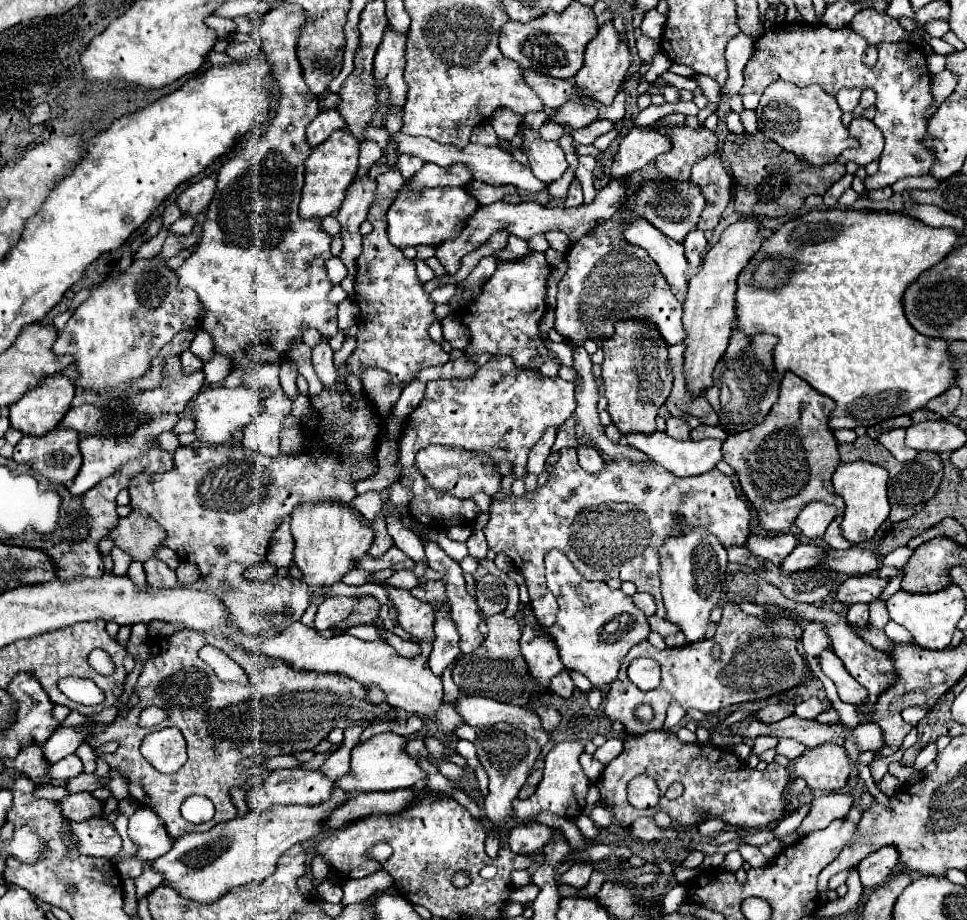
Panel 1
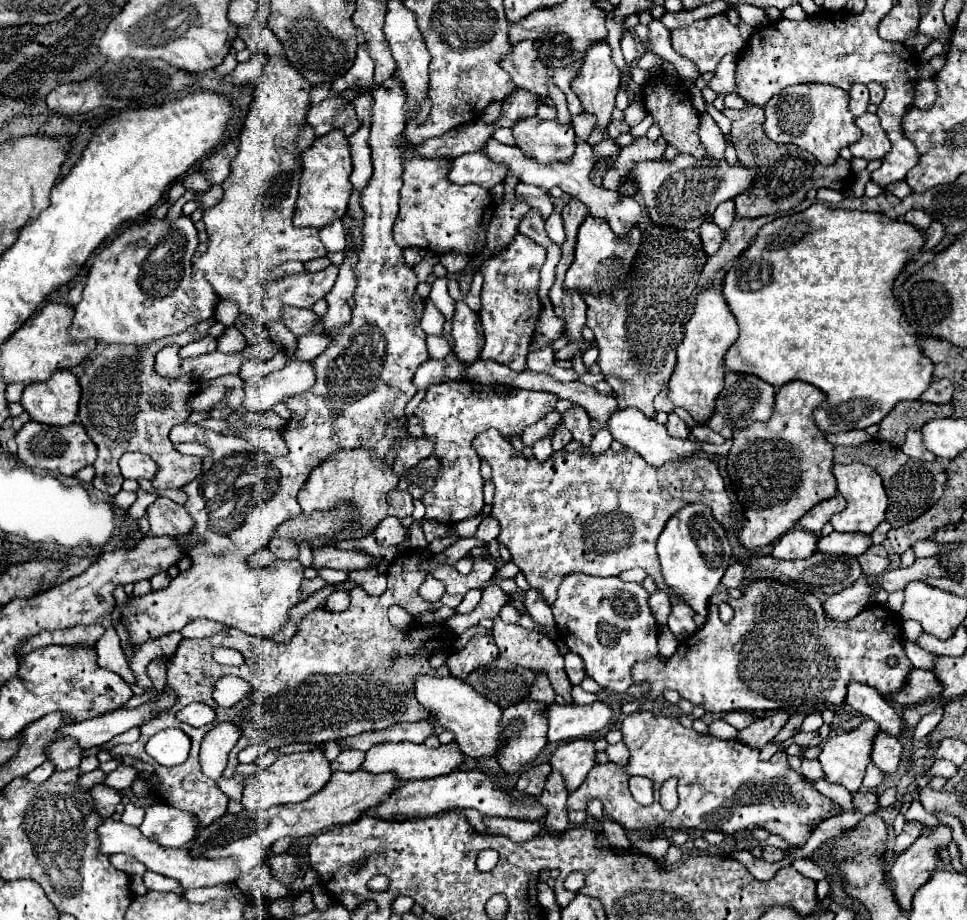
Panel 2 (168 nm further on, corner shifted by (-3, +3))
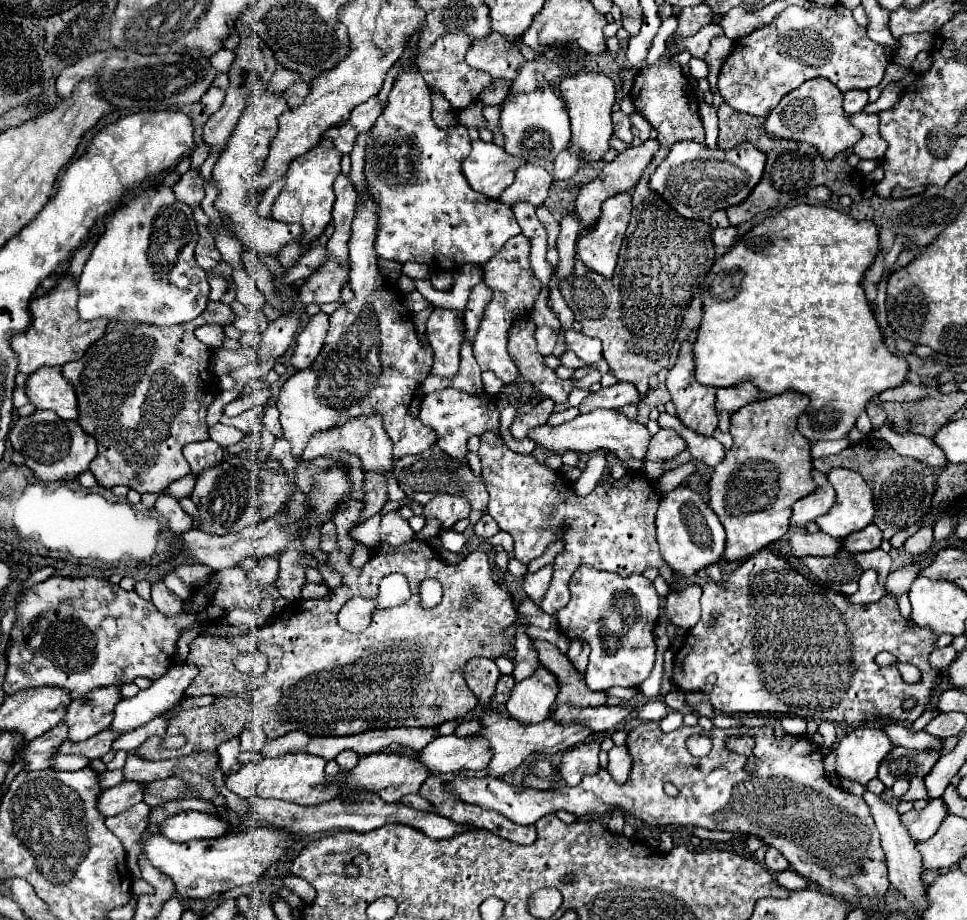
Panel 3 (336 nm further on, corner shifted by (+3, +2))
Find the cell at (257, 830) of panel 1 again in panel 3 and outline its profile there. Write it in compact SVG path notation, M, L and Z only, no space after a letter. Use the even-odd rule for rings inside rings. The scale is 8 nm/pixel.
M379 751L379 753L371 753L359 759L357 767L353 767L347 773L347 779L339 779L345 785L345 793L341 795L343 799L351 797L351 791L355 789L367 789L367 791L375 791L383 801L387 803L397 803L403 795L409 793L417 793L419 787L423 785L423 781L429 777L427 769L423 769L419 765L419 761L415 761L415 757L407 757L403 753L387 753L387 751Z

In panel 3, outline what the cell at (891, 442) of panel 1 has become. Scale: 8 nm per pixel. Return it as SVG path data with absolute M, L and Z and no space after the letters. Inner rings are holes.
M883 423L879 429L873 429L871 435L877 439L885 439L903 457L913 457L917 461L923 461L929 467L947 465L945 453L929 437L913 435L913 433L901 435L901 433L895 433L895 429L891 429L891 425L887 425L887 423Z

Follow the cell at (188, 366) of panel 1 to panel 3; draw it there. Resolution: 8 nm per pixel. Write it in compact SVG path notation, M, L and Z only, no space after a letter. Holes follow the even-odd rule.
M203 325L195 331L197 339L201 343L205 343L209 349L219 349L223 347L223 339L225 339L225 333L223 333L223 327L219 325Z

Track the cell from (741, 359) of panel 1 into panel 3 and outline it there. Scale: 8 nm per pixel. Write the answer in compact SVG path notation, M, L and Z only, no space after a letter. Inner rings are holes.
M741 383L727 389L717 389L717 409L741 409L751 399L757 397L759 389L753 383Z

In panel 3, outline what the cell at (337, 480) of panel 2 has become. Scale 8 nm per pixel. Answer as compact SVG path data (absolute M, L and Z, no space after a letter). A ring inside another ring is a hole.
M379 413L355 417L343 425L337 425L335 429L327 429L325 433L315 433L315 437L311 437L311 441L307 443L307 447L303 451L303 459L311 461L311 459L315 459L319 455L327 455L331 451L347 451L347 453L359 455L365 471L387 473L393 467L393 441L391 441L391 437L387 437L387 433L383 429L383 419Z

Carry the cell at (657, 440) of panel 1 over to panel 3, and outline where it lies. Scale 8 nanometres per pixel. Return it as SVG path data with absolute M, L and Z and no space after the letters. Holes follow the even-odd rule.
M595 409L589 411L585 415L577 415L575 419L563 423L563 425L539 425L535 429L531 429L531 433L527 433L527 437L531 441L535 441L537 445L541 445L543 449L551 451L553 455L563 455L565 451L573 451L577 455L587 455L587 453L595 453L595 451L611 451L615 455L619 455L619 459L627 461L631 457L641 459L647 453L647 445L649 445L649 431L645 425L637 423L637 421L629 421L625 415L617 413L615 409Z

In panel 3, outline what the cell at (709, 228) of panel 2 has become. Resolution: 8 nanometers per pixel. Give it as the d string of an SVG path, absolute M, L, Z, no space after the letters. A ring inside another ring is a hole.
M727 227L727 229L715 229L713 231L713 243L715 245L733 245L733 241L737 239L737 227Z

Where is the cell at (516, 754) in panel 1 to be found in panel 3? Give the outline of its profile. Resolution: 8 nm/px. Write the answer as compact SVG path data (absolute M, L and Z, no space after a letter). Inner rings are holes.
M539 667L527 681L515 683L507 701L507 711L521 723L541 723L549 719L549 709L555 703L559 685L553 673Z

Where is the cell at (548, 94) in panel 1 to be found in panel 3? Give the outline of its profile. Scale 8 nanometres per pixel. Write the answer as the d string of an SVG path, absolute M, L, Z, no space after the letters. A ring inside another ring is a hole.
M489 33L483 39L475 39L465 55L465 61L473 69L481 69L491 77L515 79L517 69L525 63L517 45L501 37L499 33Z

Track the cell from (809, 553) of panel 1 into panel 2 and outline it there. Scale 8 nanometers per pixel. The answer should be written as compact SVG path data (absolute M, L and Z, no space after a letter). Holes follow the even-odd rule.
M831 532L829 536L821 536L817 542L817 552L829 552L829 554L849 554L859 556L871 546L871 536L867 534L839 534Z

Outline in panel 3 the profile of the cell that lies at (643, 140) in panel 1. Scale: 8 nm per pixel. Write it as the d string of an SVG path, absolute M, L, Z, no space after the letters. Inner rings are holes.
M653 139L641 143L639 147L631 147L631 149L623 151L623 153L619 153L615 161L607 163L607 165L603 167L601 175L599 175L595 181L591 181L591 183L587 183L587 185L581 187L581 191L579 191L577 199L575 199L575 219L581 223L581 233L589 231L589 229L595 225L595 221L599 219L599 213L601 213L601 203L603 203L605 199L609 199L609 197L613 197L613 195L617 195L617 193L631 191L631 189L637 185L639 175L643 173L643 169L647 167L647 163L651 161L651 157L655 155L657 149L659 149L659 143L653 141Z

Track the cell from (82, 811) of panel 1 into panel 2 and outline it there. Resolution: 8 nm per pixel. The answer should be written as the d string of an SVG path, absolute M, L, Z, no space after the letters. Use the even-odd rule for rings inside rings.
M105 784L93 786L89 794L91 794L91 798L93 798L93 804L95 804L97 814L103 816L103 818L109 818L109 816L115 812L117 804L121 802L119 792L113 790L113 788L109 788L109 786L105 786Z

